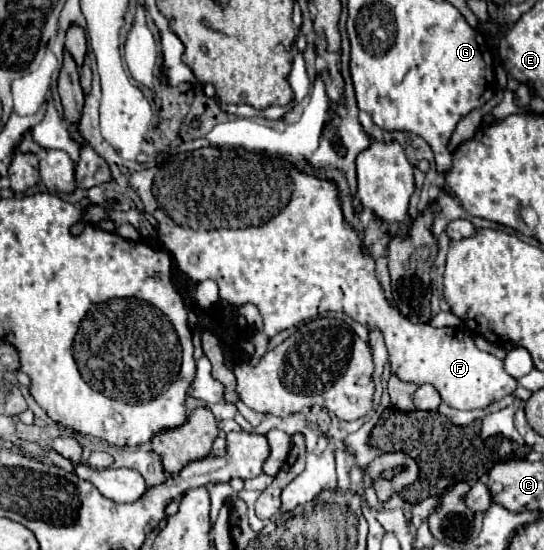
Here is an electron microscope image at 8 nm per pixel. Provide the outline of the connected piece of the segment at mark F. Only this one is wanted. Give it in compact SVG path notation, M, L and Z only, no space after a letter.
M146 169L132 173L130 187L140 195L144 203L144 211L152 213L160 227L160 241L168 249L168 253L174 257L178 269L192 281L202 283L206 279L212 279L218 283L220 299L232 307L240 307L244 303L252 303L258 307L262 319L264 319L264 333L268 337L274 337L278 331L294 327L306 319L320 317L320 313L330 311L342 311L350 315L354 321L366 325L368 329L378 327L384 333L384 341L390 353L390 367L392 373L398 375L402 381L410 381L416 385L430 383L440 393L442 401L454 409L484 409L494 401L502 401L504 397L512 395L518 387L518 381L510 377L504 371L504 363L486 353L480 351L472 337L462 333L460 329L444 327L436 329L430 323L424 325L412 325L404 315L400 315L396 309L392 309L384 297L384 289L376 279L376 267L370 255L358 245L358 233L344 221L338 193L334 183L316 179L314 175L306 175L300 171L294 171L294 195L290 195L290 203L286 205L286 211L280 211L274 219L266 221L262 227L248 227L248 229L190 229L190 227L178 227L162 207L158 207L158 201L154 199L154 175L158 171Z

